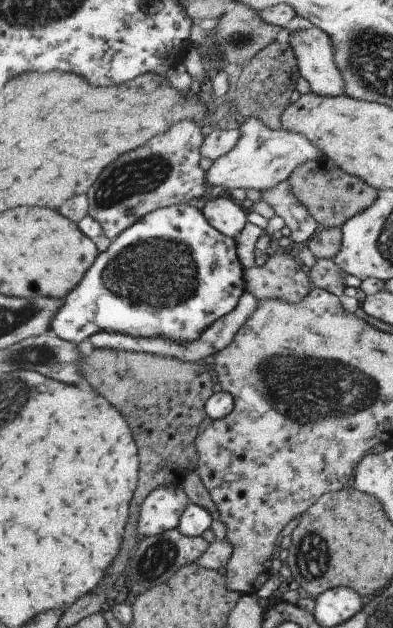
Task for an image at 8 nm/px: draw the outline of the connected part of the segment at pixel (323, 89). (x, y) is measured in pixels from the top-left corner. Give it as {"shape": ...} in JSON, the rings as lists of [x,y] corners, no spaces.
{"shape":[[[315,26],[287,35],[287,41],[297,56],[301,75],[309,83],[311,91],[323,96],[343,96],[342,72],[335,67],[333,49],[323,30]]]}

